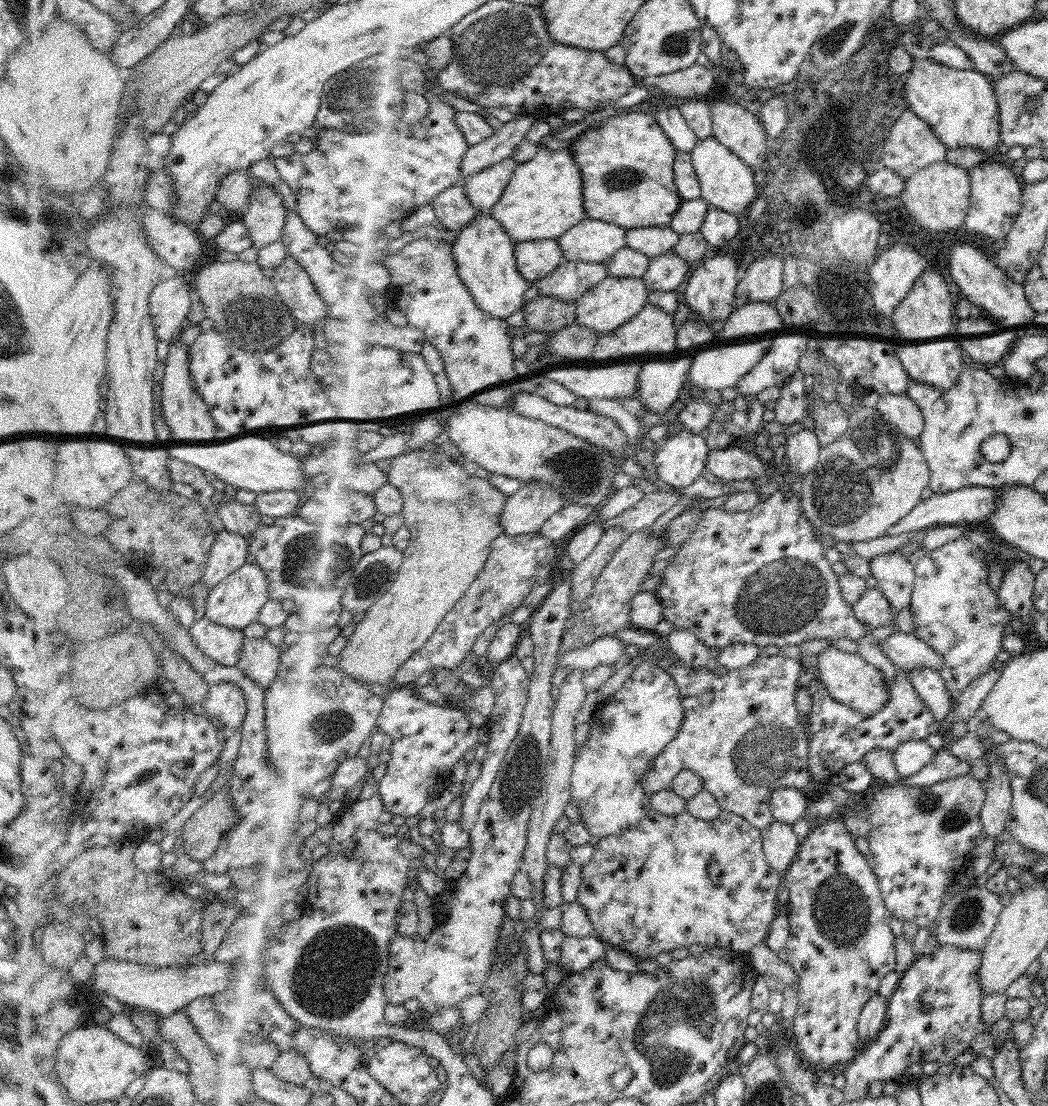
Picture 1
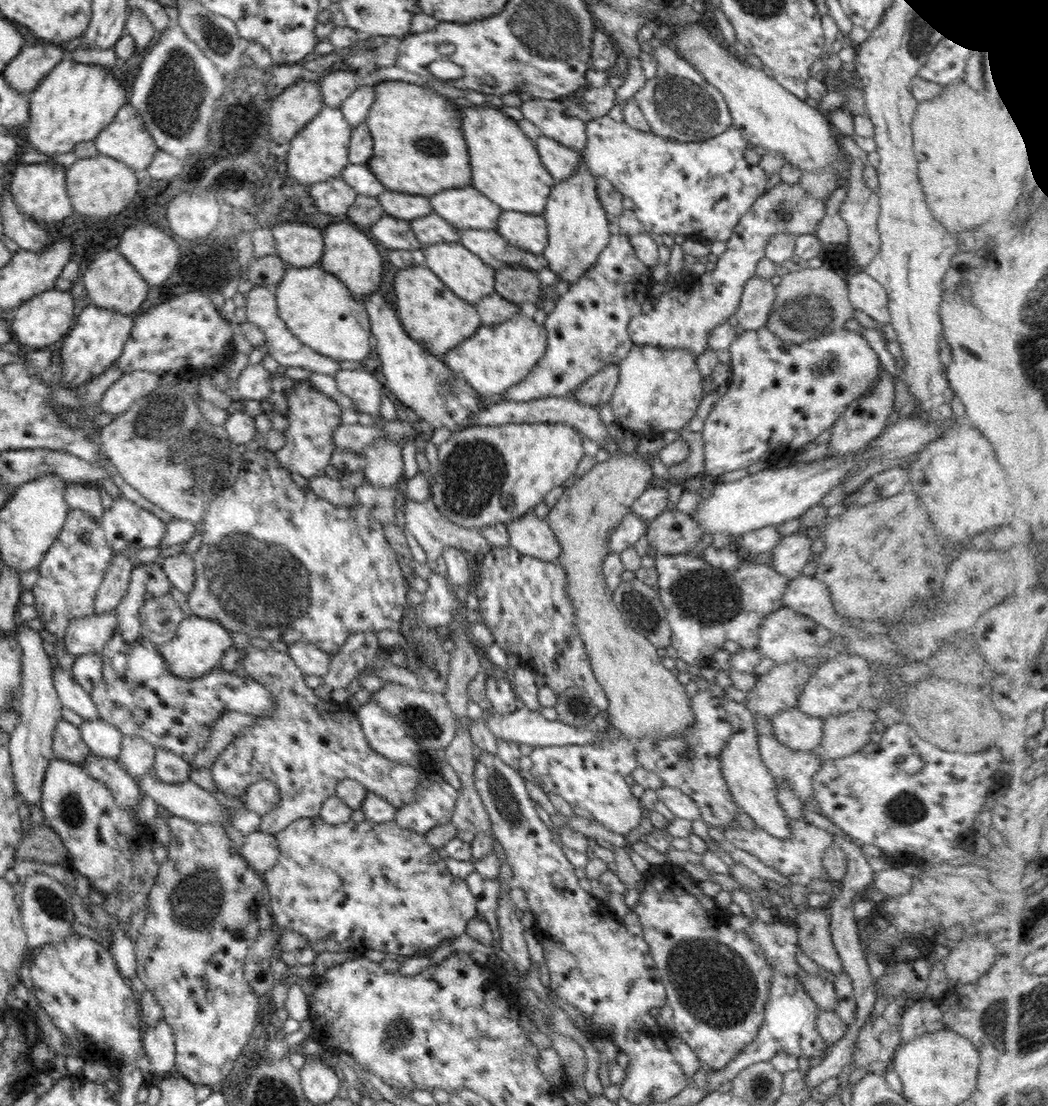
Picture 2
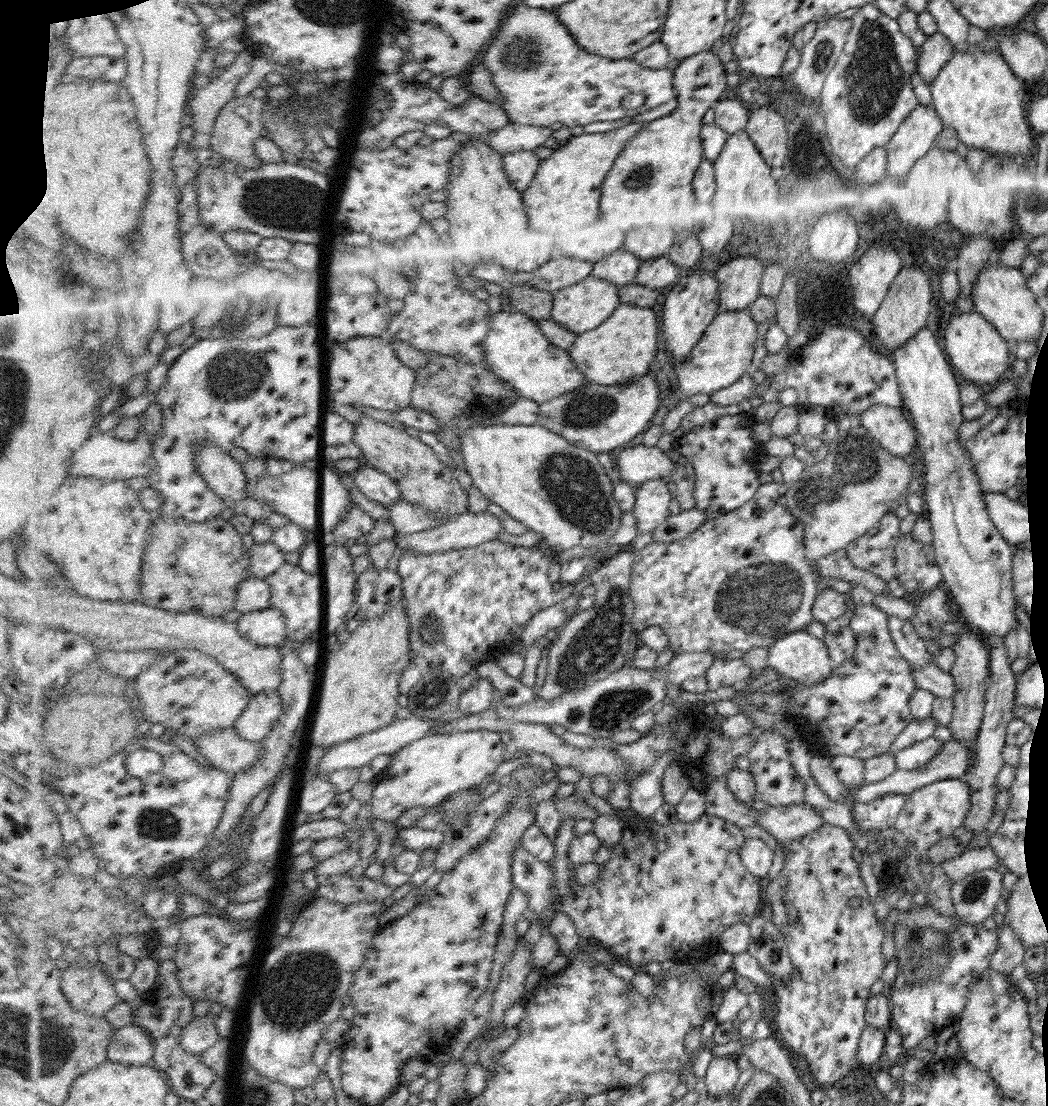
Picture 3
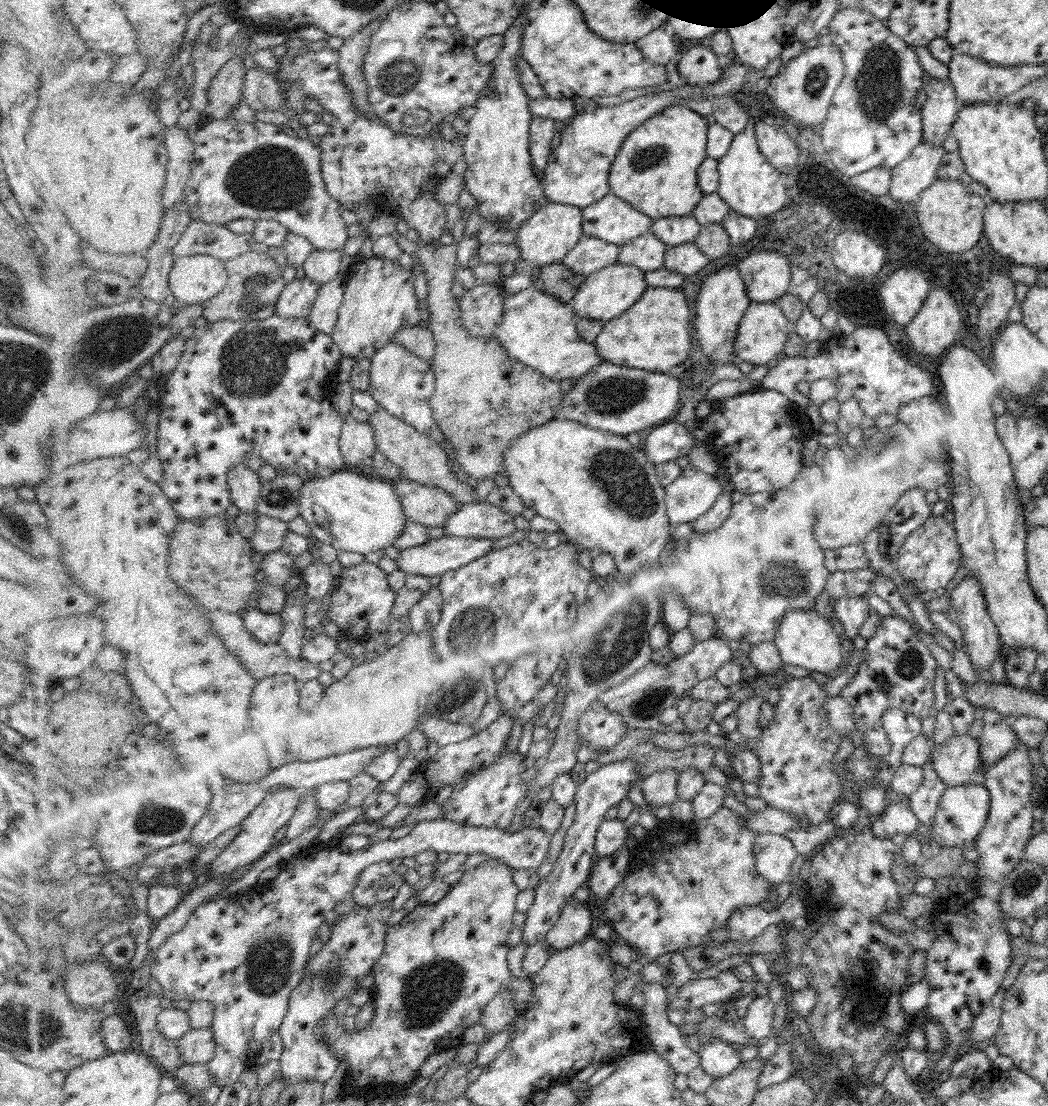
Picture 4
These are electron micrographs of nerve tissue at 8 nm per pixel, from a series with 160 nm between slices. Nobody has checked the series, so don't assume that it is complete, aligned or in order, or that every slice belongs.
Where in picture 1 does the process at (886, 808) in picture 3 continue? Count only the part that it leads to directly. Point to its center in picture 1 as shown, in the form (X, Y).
(946, 766)

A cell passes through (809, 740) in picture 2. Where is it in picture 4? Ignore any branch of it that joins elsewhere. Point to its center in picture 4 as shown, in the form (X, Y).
(275, 698)

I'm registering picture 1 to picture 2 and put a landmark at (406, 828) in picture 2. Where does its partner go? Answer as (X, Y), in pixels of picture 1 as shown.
(632, 818)

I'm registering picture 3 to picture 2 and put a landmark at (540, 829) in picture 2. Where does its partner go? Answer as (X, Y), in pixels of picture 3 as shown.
(482, 822)

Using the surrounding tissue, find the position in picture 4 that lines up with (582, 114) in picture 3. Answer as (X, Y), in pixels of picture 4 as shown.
(589, 91)

